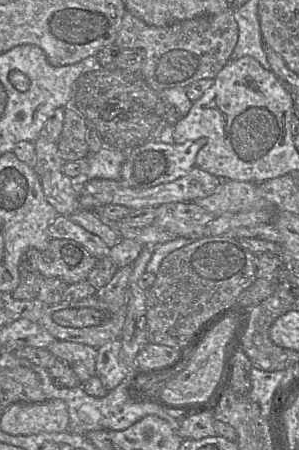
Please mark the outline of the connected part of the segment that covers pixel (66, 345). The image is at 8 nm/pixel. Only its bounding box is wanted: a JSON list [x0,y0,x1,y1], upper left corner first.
[47,340,98,384]

